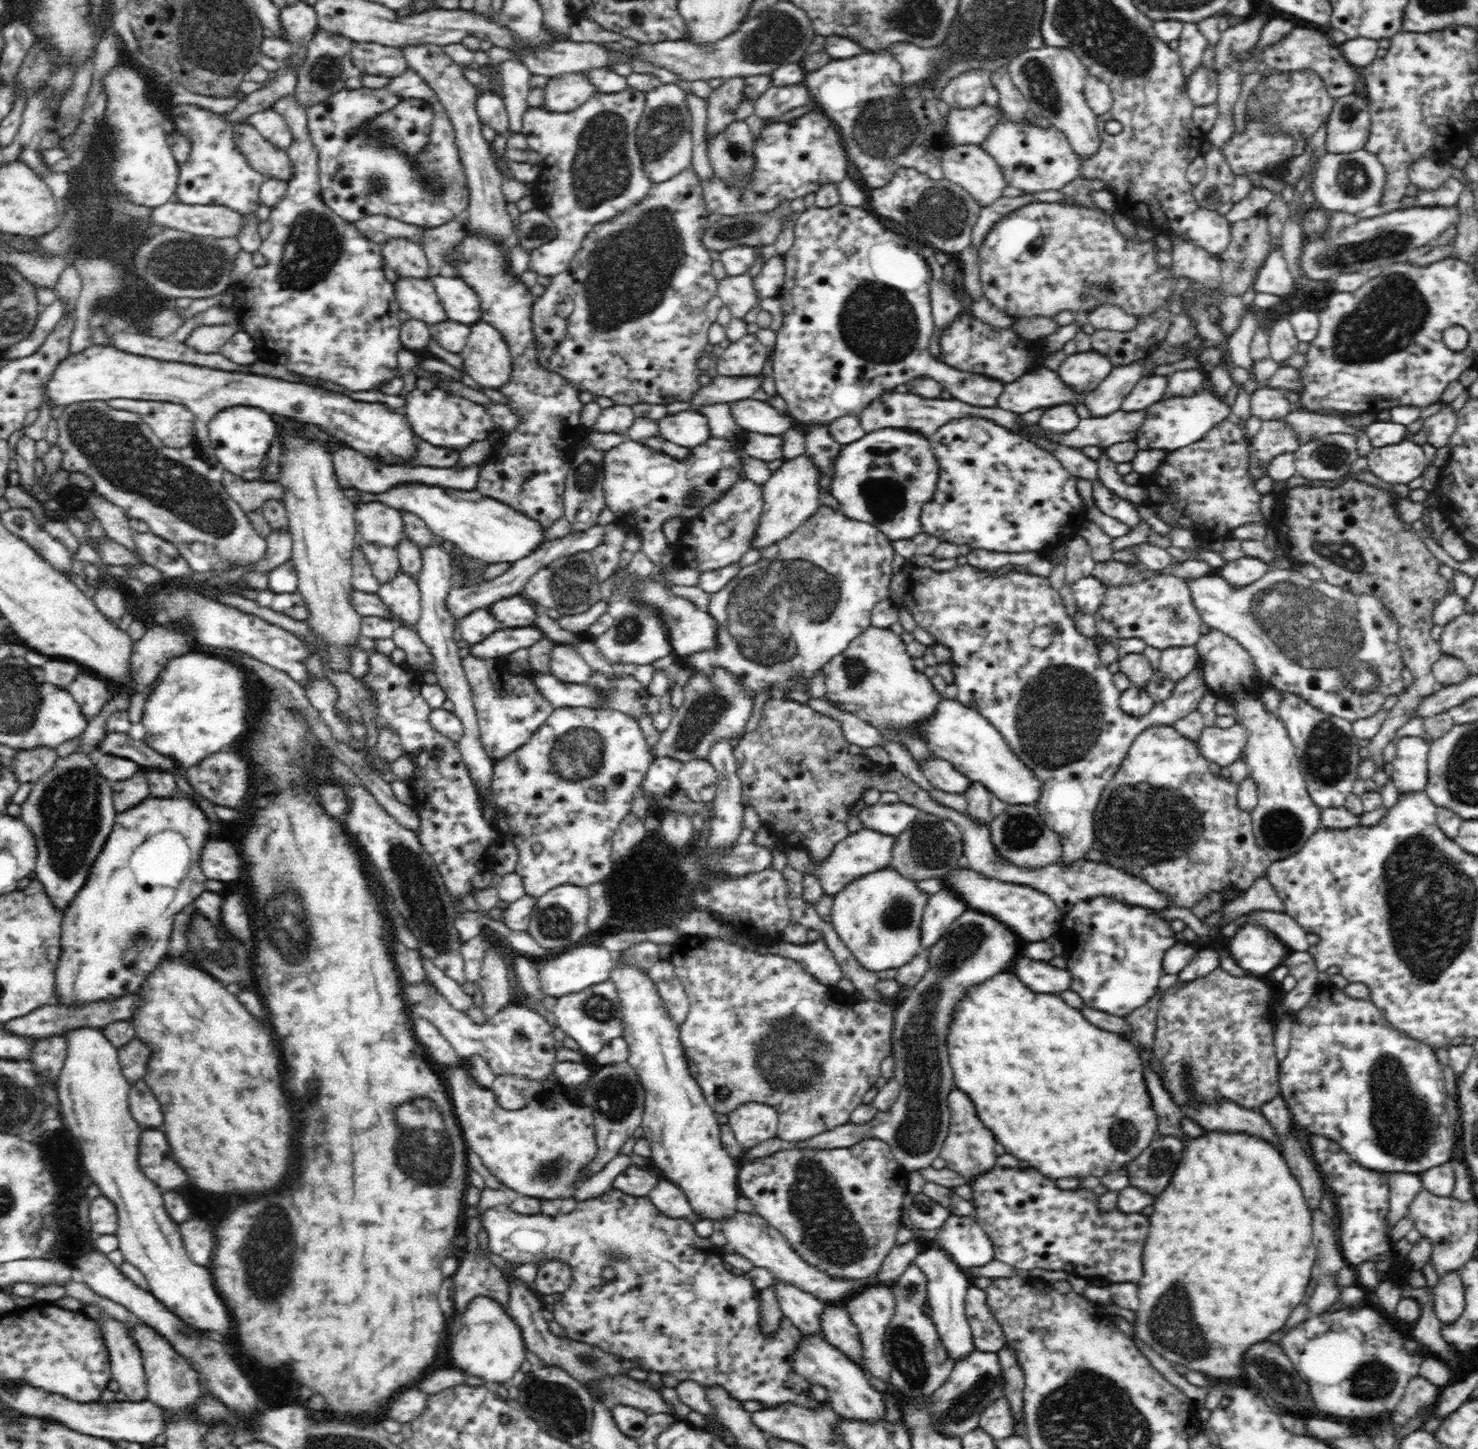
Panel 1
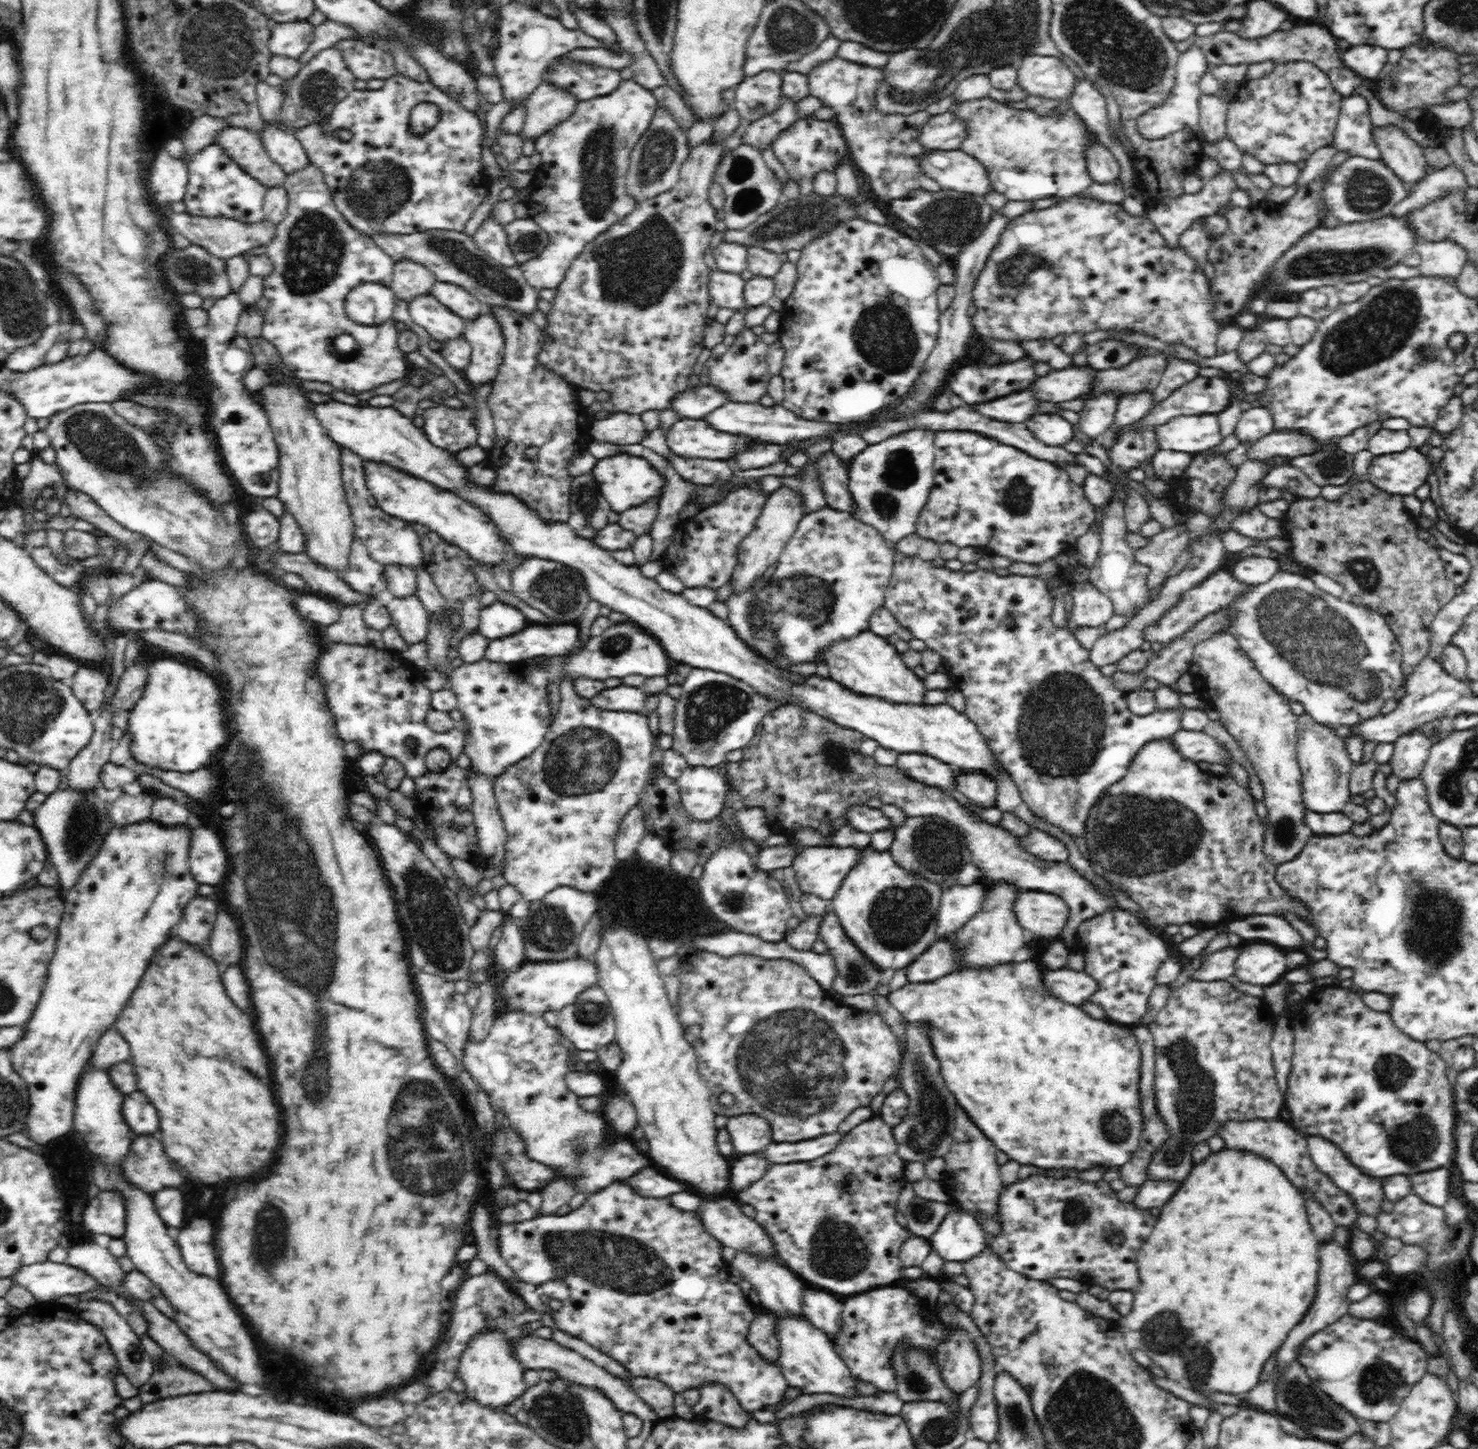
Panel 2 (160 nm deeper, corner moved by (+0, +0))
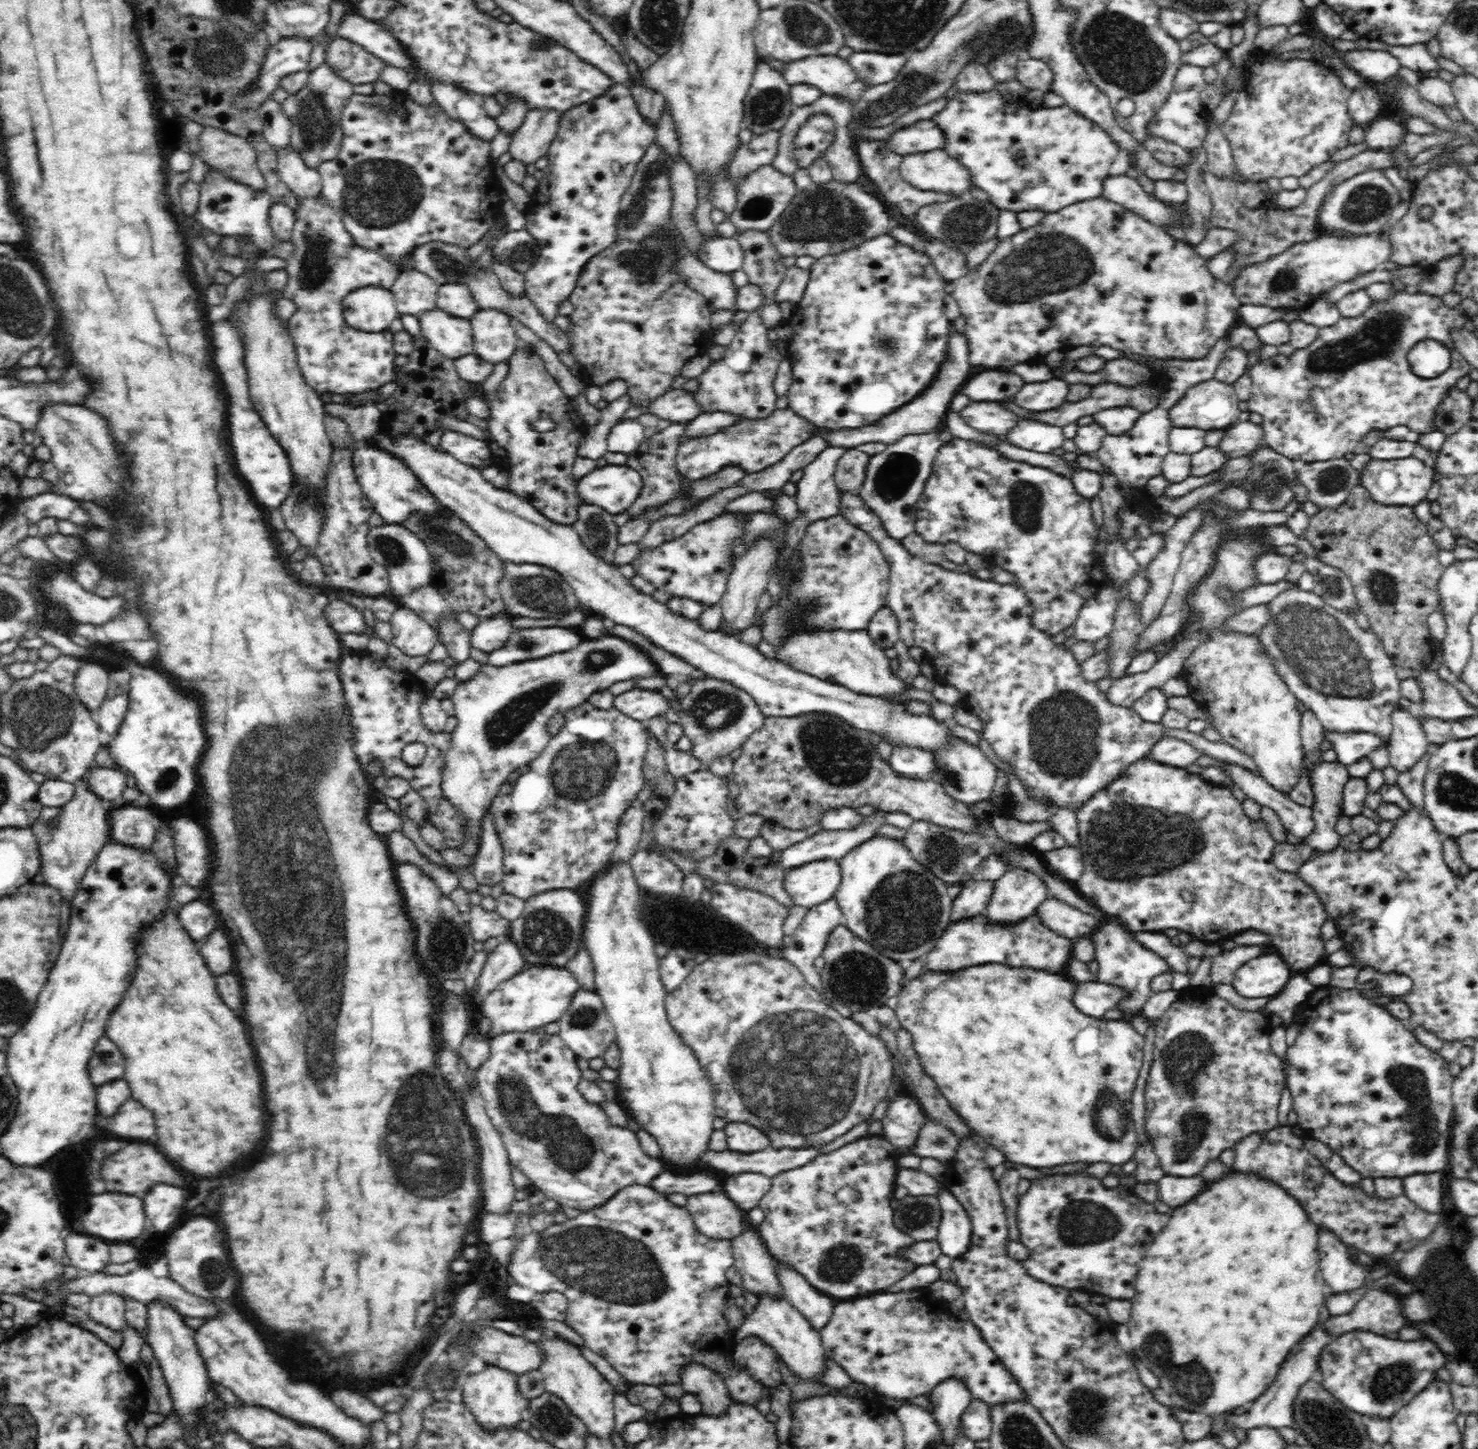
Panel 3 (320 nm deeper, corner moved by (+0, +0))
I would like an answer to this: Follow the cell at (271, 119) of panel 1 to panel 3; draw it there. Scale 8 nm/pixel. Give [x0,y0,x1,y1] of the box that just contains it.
[277,146,323,199]

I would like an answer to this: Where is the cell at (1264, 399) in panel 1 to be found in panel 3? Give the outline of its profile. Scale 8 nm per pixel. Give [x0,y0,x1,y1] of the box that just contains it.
[1216,422,1265,459]

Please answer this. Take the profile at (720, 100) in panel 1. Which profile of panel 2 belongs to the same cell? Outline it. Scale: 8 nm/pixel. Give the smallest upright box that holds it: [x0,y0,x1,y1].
[540,140,722,415]

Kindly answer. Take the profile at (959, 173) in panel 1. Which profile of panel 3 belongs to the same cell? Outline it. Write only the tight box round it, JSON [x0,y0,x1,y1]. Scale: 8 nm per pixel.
[900,149,972,196]

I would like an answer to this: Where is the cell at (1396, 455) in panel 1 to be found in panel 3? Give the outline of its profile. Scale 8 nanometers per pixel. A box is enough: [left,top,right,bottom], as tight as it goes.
[1359,457,1436,507]

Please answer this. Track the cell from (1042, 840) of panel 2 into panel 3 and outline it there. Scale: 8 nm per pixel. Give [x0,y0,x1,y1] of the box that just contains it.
[1044,846,1084,884]

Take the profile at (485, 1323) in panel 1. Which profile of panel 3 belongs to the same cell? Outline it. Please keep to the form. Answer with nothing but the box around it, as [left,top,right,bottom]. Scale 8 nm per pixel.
[462,1364,529,1429]

